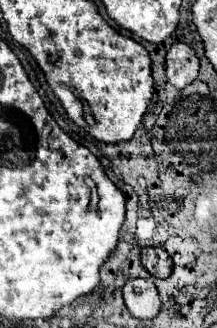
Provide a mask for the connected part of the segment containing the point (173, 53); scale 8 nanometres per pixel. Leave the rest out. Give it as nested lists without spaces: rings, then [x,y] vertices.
[[[176,42],[166,54],[166,76],[176,88],[186,88],[198,76],[200,62],[188,44]]]

